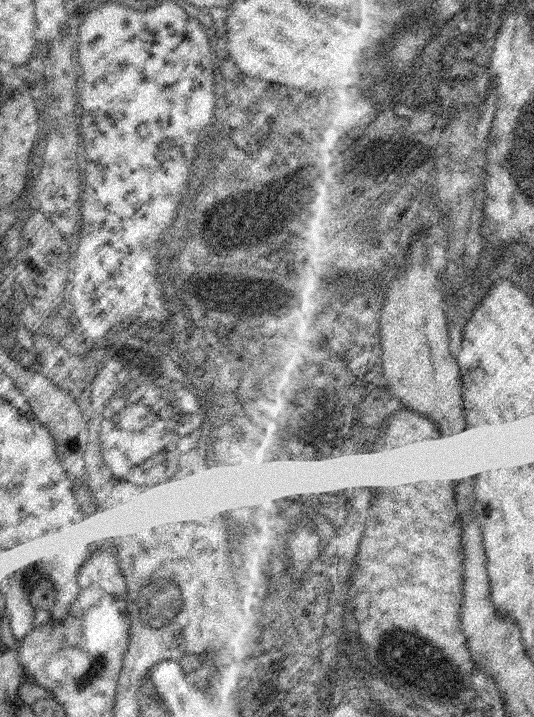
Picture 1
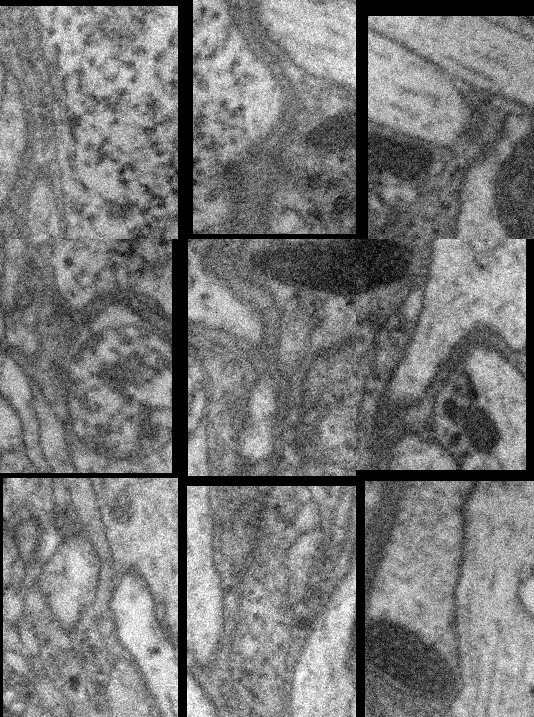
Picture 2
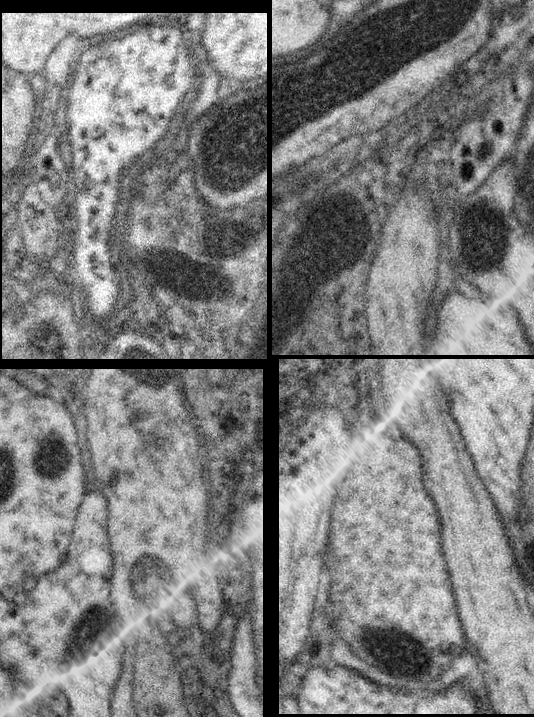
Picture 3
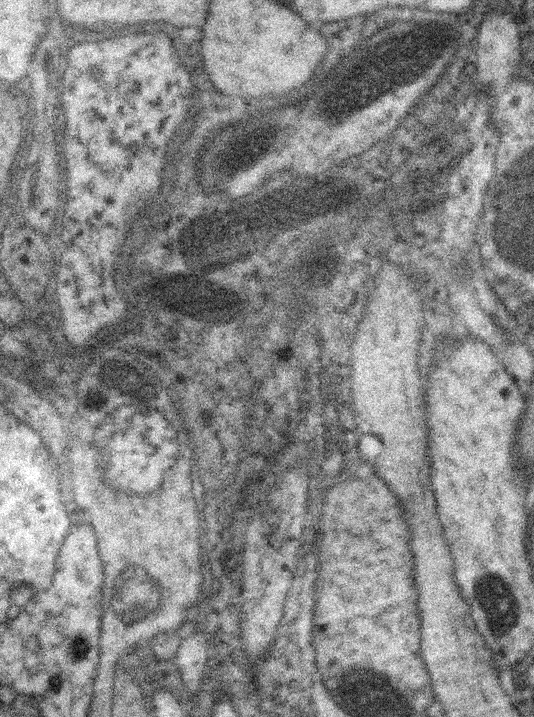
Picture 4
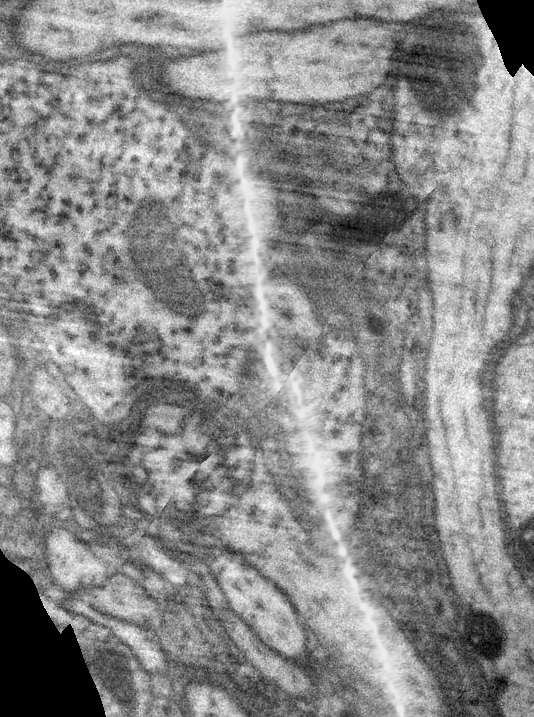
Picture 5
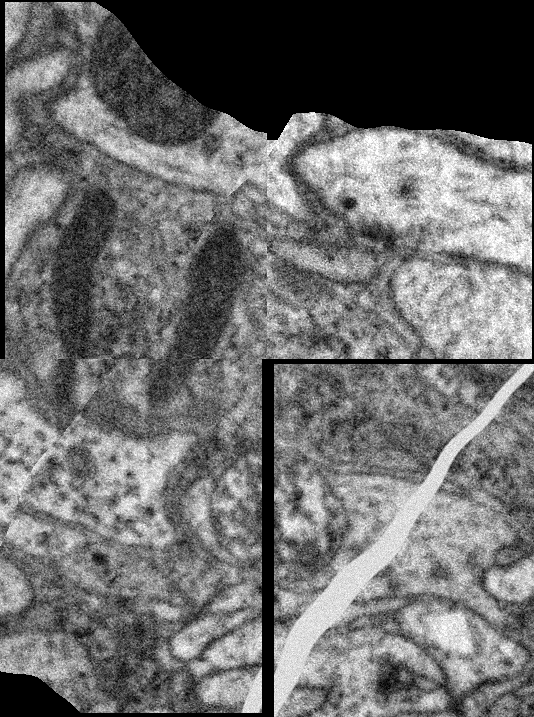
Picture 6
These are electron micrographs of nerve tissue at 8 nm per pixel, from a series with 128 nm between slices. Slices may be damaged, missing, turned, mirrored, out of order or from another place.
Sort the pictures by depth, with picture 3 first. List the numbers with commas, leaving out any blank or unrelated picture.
3, 4, 1, 6, 2, 5

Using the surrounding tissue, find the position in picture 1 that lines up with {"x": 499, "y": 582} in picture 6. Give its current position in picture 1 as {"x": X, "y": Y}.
{"x": 165, "y": 669}

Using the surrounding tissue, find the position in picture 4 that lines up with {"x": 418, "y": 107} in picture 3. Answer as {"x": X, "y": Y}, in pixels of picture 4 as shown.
{"x": 397, "y": 137}

